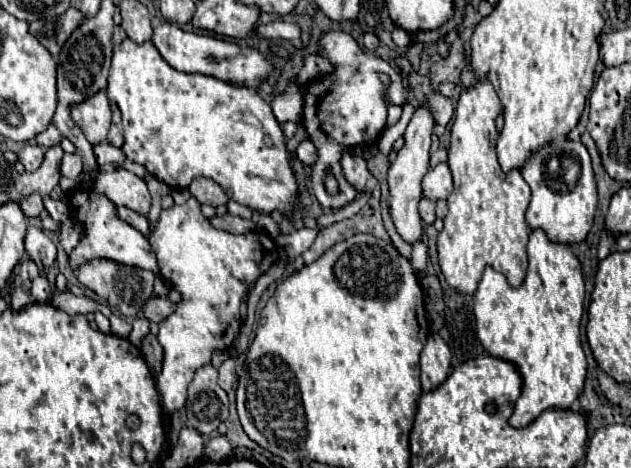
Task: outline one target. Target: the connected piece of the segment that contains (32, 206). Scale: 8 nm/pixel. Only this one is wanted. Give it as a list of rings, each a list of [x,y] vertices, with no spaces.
[[[32,193],[30,197],[26,197],[22,203],[20,203],[22,211],[26,217],[38,217],[40,211],[44,209],[44,203],[42,203],[42,197],[38,193]]]

